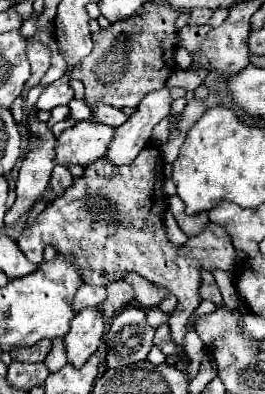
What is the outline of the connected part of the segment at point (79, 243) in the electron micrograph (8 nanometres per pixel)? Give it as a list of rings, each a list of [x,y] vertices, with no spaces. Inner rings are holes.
[[[147,146],[139,154],[139,164],[113,166],[105,162],[105,158],[89,164],[83,178],[73,180],[73,186],[63,196],[55,198],[49,208],[43,210],[27,230],[23,230],[17,244],[35,264],[41,264],[43,250],[53,246],[57,254],[69,258],[77,266],[83,282],[91,286],[105,286],[113,280],[121,280],[129,270],[157,286],[165,286],[177,296],[177,308],[169,318],[169,328],[173,340],[183,346],[181,342],[187,332],[185,324],[201,302],[201,268],[229,270],[237,252],[229,242],[229,236],[213,222],[209,222],[205,232],[197,238],[189,238],[183,248],[177,248],[165,236],[165,210],[167,198],[163,194],[161,152],[157,146]]]

